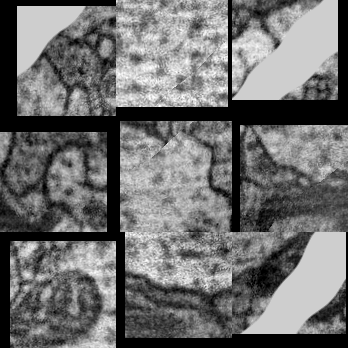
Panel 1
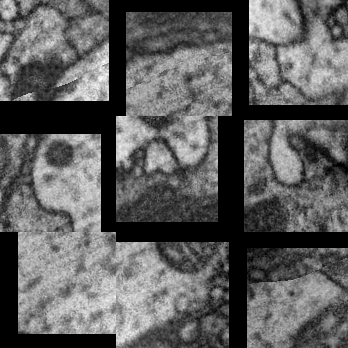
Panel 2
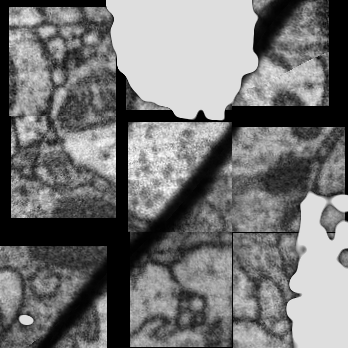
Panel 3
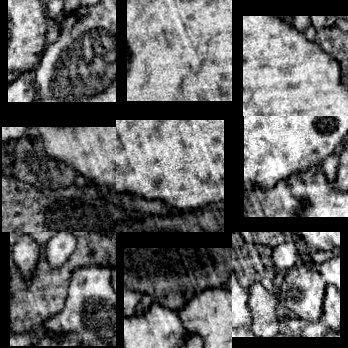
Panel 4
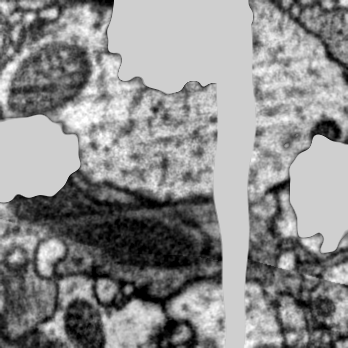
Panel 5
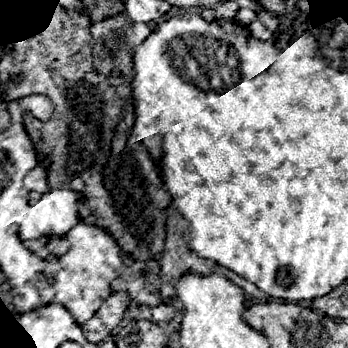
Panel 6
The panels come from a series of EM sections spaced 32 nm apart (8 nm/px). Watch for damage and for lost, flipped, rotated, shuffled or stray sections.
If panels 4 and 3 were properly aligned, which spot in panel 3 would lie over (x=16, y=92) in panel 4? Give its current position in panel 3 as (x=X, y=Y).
(x=30, y=118)

